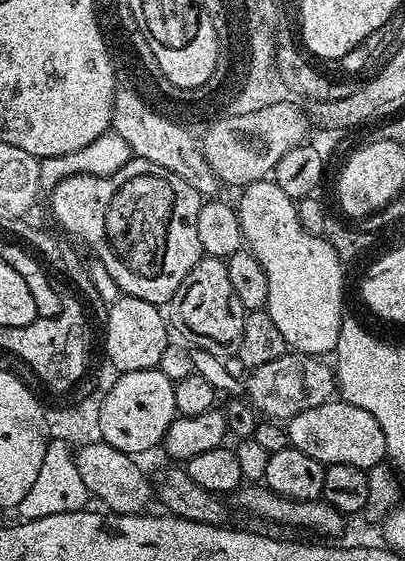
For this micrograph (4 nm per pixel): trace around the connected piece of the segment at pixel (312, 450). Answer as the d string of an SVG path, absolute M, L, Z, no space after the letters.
M331 399L320 403L320 407L308 407L308 411L300 411L285 422L289 448L304 451L311 459L316 459L321 465L335 465L336 463L352 463L352 467L370 470L387 460L386 440L384 431L380 431L380 423L364 407L356 407L352 403L341 399Z

